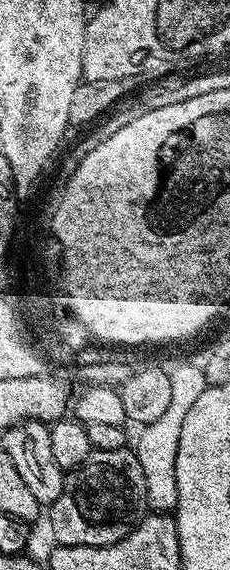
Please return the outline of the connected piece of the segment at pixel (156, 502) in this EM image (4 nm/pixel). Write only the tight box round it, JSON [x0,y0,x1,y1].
[135,359,207,513]

